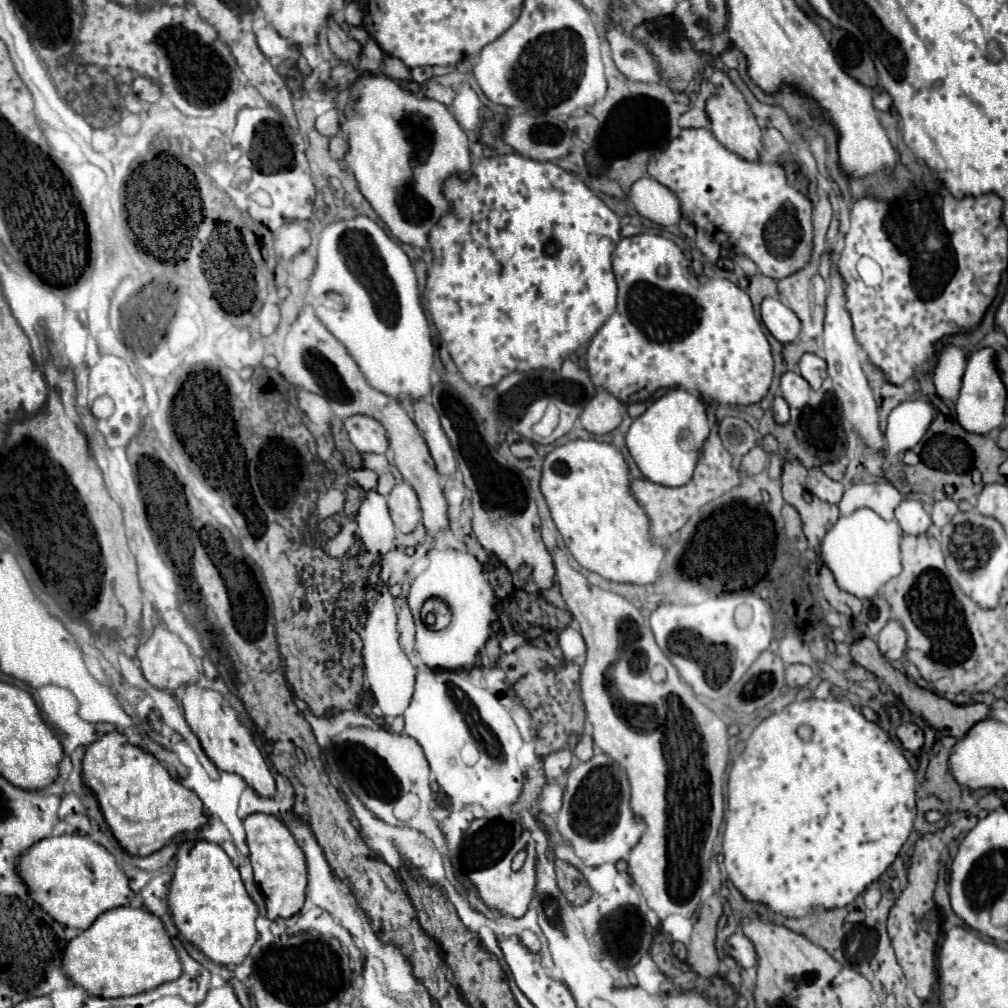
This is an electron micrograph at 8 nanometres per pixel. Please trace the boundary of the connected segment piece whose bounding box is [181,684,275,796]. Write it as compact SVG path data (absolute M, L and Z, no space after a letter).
M187 684L181 690L181 704L185 710L187 724L199 736L205 754L213 760L213 764L219 770L241 774L247 780L247 784L261 796L275 794L275 780L253 740L251 730L245 724L241 724L235 708L229 704L229 700L223 694L199 684Z

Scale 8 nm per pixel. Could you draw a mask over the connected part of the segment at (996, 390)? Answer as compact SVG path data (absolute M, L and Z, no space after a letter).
M983 348L975 352L965 368L963 382L961 382L961 394L957 400L957 422L973 434L991 434L999 430L1005 424L1005 388L999 380L999 372L993 366L995 352L991 348Z

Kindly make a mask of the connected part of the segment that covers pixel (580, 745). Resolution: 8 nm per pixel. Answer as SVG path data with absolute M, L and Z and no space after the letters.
M581 734L579 742L577 742L577 746L575 746L575 756L577 756L579 760L589 760L589 758L593 756L593 740L591 740L591 736Z

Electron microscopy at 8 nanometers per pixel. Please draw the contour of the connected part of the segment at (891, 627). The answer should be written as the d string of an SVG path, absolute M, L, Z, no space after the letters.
M889 620L879 634L879 650L889 662L899 662L907 648L907 632L897 620Z

